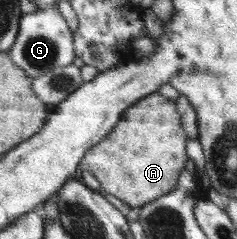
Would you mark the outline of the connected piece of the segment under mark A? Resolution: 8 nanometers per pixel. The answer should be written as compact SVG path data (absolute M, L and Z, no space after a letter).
M159 92L138 101L124 114L110 135L92 147L82 159L83 170L89 171L102 186L102 191L134 207L167 196L178 187L178 175L184 169L186 135L182 131L176 106Z

